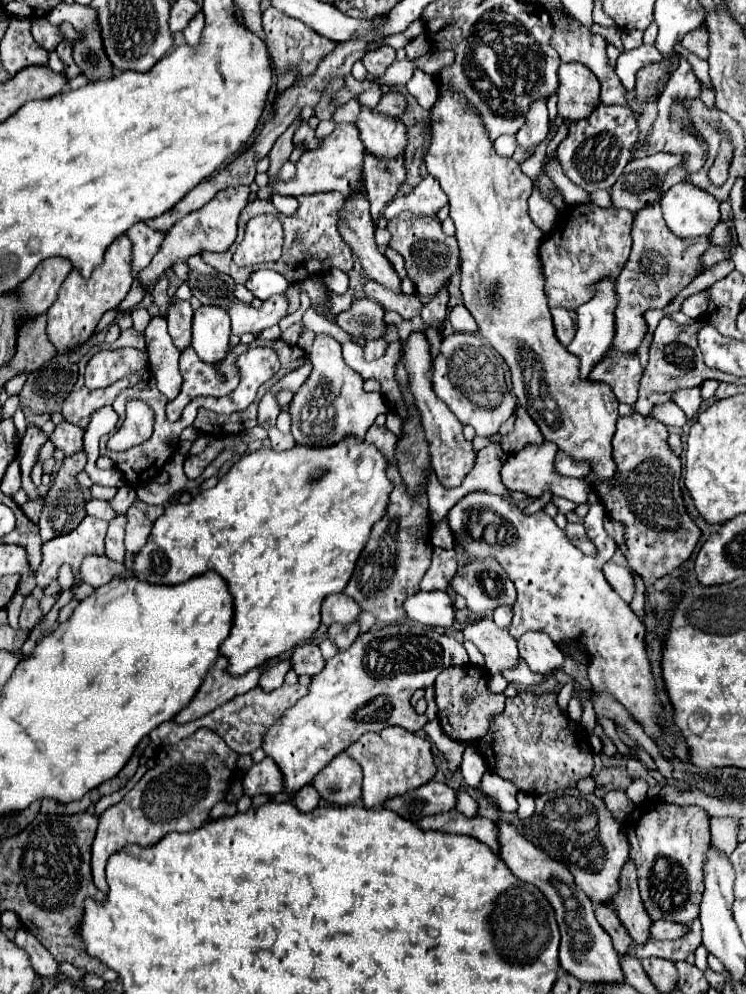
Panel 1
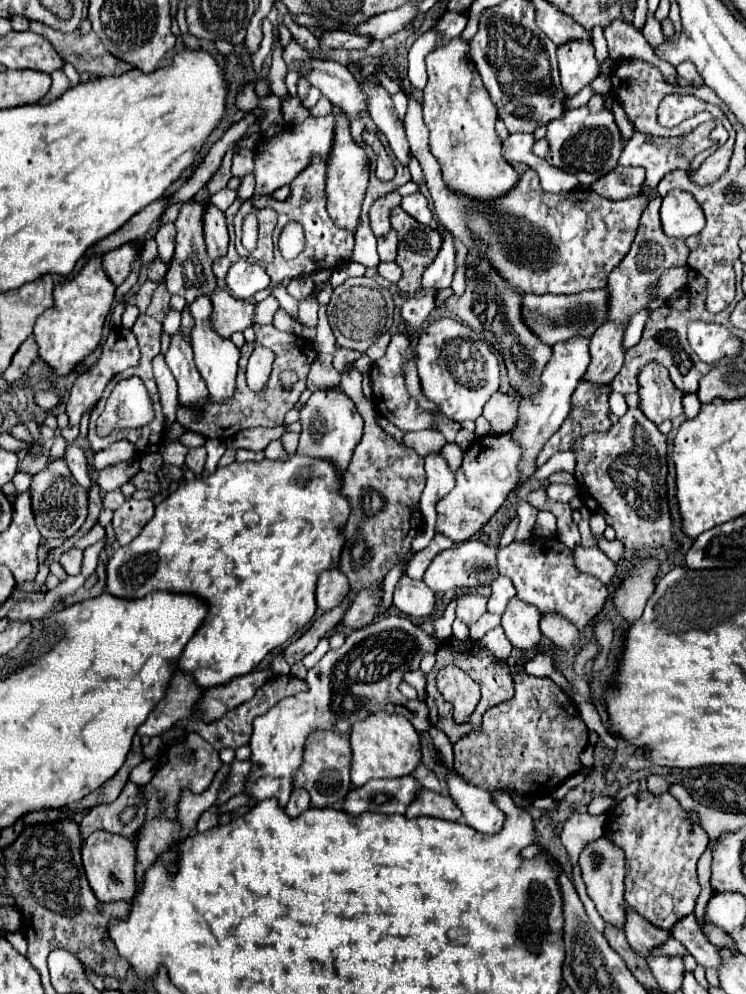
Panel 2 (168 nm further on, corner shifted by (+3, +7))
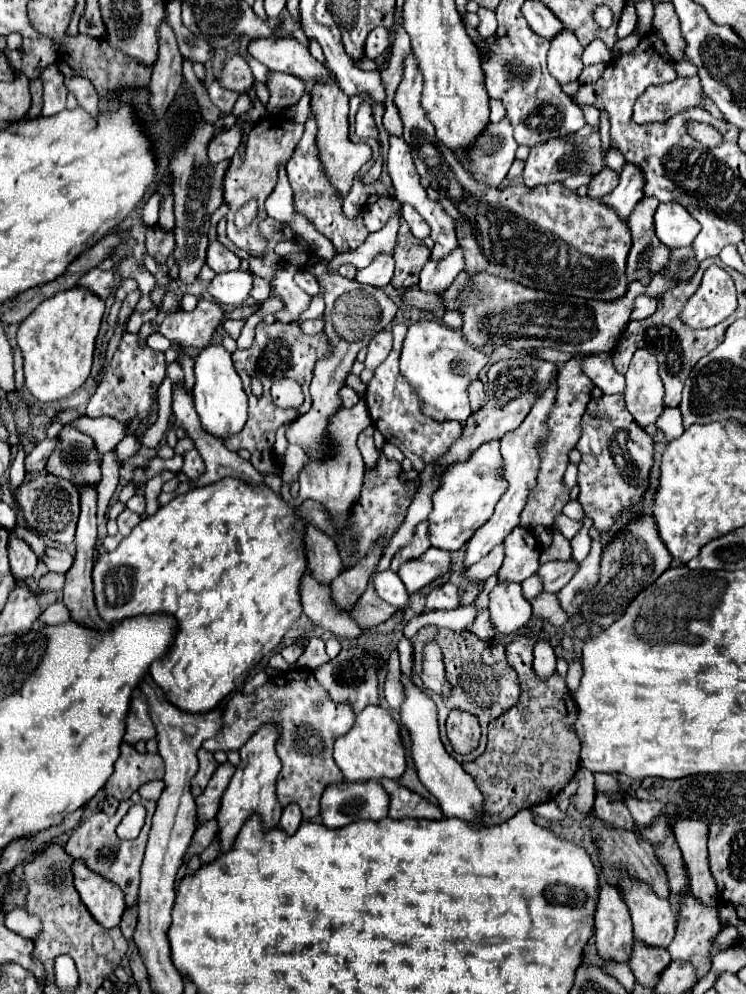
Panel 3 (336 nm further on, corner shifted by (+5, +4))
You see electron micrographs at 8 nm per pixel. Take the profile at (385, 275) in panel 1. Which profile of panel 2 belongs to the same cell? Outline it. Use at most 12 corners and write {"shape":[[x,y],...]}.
{"shape":[[332,108],[334,150],[326,160],[328,212],[356,232],[370,160]]}

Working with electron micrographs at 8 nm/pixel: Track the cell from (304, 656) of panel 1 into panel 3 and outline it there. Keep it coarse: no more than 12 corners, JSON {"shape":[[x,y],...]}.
{"shape":[[312,637],[296,667],[312,671],[328,661],[324,641]]}

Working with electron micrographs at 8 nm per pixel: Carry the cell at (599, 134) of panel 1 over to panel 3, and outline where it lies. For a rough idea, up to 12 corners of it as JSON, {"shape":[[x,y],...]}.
{"shape":[[596,127],[532,147],[524,183],[596,175],[604,167]]}

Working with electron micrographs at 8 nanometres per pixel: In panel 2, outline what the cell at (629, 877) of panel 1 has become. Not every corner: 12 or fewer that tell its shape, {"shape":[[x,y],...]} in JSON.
{"shape":[[628,908],[624,932],[632,950],[646,958],[668,940]]}

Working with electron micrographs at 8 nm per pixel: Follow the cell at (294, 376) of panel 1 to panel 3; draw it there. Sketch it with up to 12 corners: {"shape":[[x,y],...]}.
{"shape":[[288,445],[282,481],[296,481],[304,467],[304,449]]}

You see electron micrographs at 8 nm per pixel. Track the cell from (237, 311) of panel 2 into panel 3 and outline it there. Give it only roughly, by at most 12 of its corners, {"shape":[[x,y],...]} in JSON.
{"shape":[[222,307],[168,313],[160,333],[182,347],[204,349],[224,323]]}

